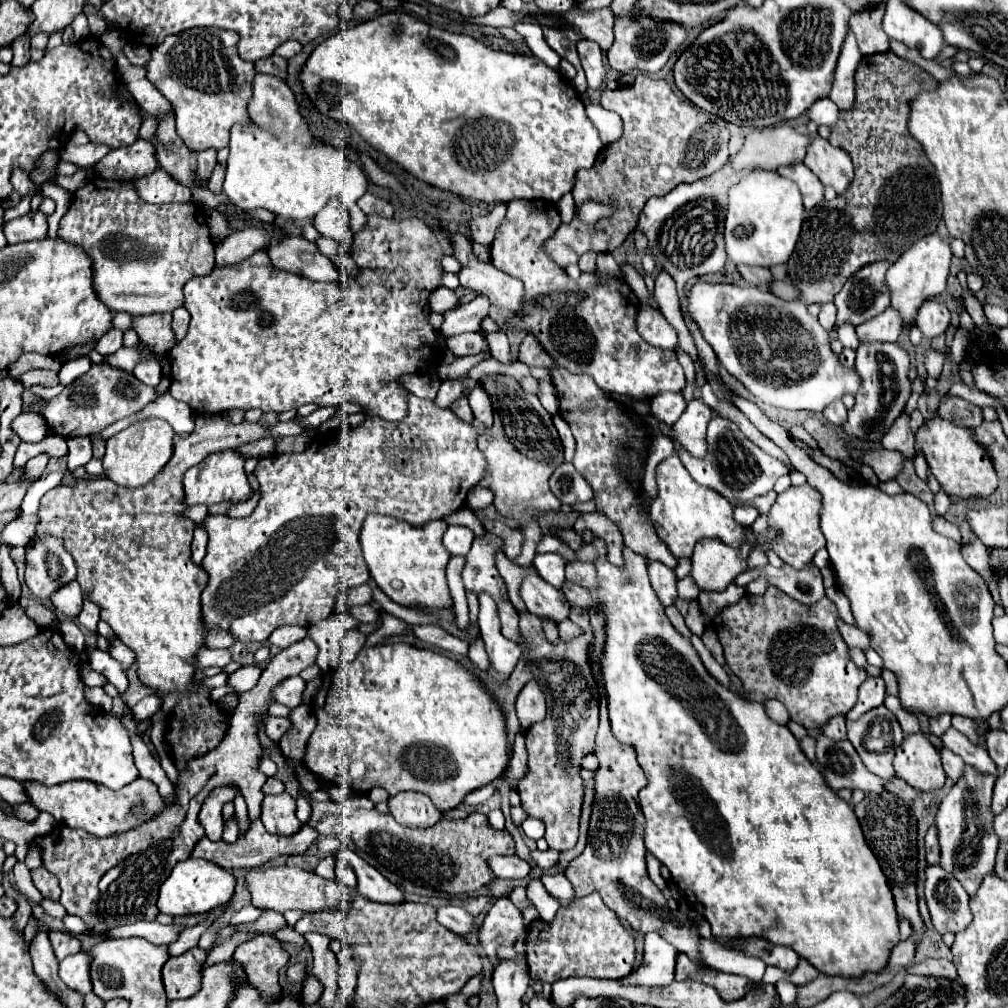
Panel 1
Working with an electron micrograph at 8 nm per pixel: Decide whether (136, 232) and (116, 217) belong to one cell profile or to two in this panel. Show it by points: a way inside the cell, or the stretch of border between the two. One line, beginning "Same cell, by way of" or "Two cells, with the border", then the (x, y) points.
Same cell, by way of (123, 231)

